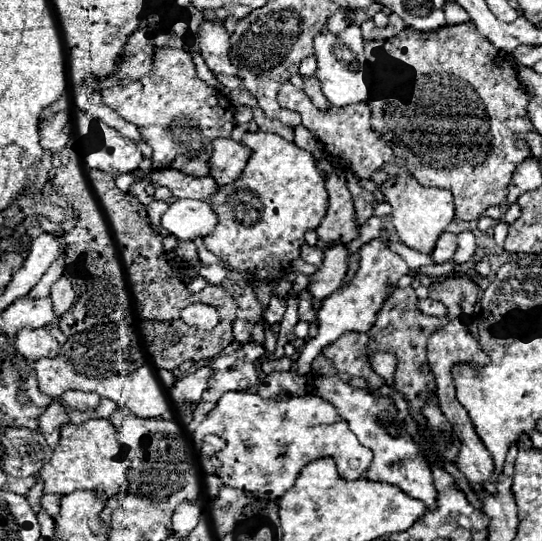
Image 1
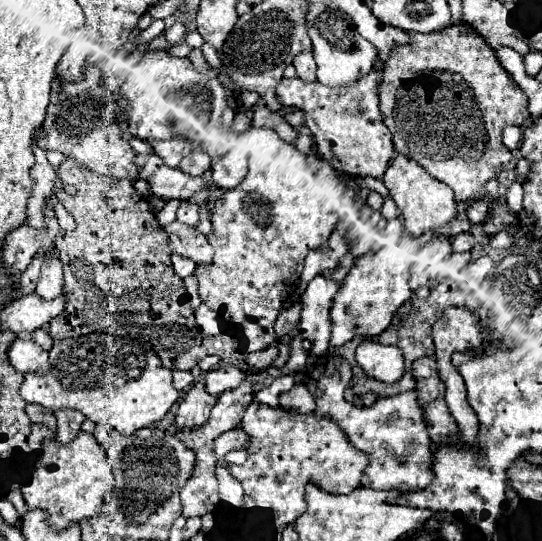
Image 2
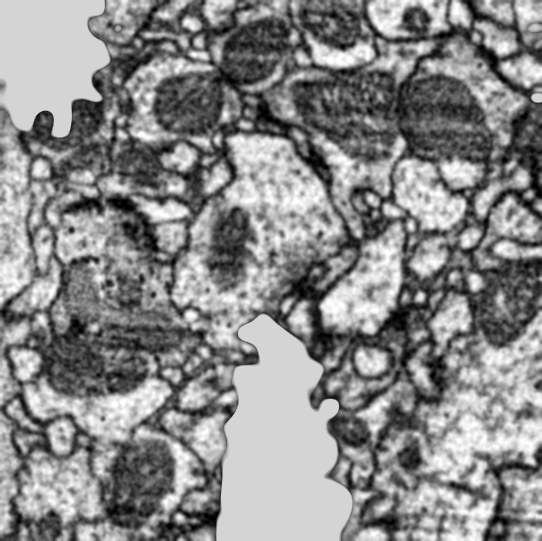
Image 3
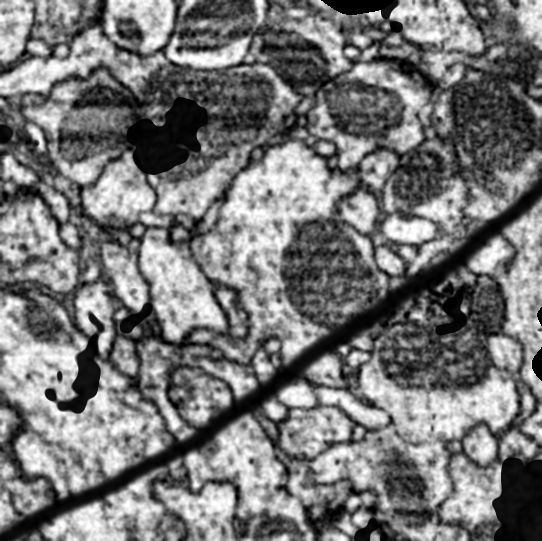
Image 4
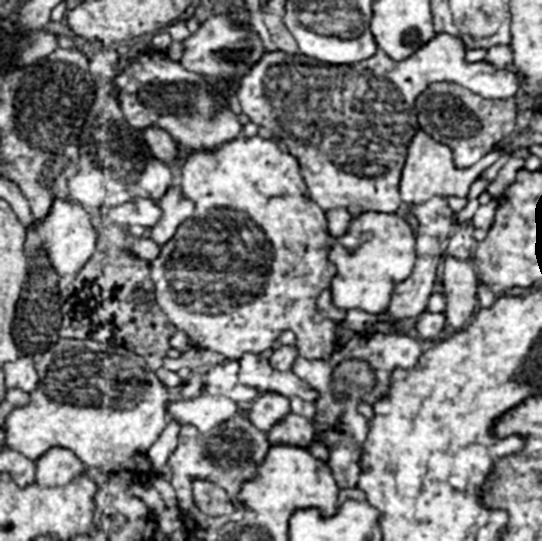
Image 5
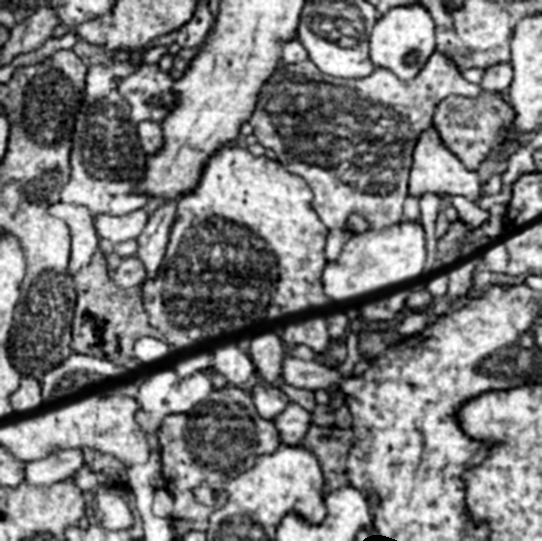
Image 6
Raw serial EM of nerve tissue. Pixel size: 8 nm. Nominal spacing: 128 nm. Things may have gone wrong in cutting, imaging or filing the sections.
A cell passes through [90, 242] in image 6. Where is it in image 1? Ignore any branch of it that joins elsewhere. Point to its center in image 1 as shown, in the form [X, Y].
[25, 313]

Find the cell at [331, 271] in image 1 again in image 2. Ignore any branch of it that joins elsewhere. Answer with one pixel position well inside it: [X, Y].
[315, 320]

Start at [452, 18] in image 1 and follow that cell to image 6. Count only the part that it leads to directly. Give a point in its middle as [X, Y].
[497, 79]

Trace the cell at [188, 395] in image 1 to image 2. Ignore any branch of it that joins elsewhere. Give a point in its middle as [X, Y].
[226, 378]

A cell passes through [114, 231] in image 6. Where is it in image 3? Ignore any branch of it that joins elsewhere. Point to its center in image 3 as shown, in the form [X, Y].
[153, 210]

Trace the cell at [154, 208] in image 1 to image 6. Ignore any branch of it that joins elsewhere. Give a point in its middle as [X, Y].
[131, 272]

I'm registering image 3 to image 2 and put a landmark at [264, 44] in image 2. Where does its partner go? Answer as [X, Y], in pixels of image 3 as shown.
[268, 47]

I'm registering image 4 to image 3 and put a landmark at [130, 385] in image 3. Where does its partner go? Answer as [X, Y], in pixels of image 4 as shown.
[400, 368]

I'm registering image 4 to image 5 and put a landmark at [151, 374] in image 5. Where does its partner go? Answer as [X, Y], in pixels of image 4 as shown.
[378, 355]

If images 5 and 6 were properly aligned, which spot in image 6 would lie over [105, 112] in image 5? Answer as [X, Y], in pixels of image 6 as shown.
[109, 122]

